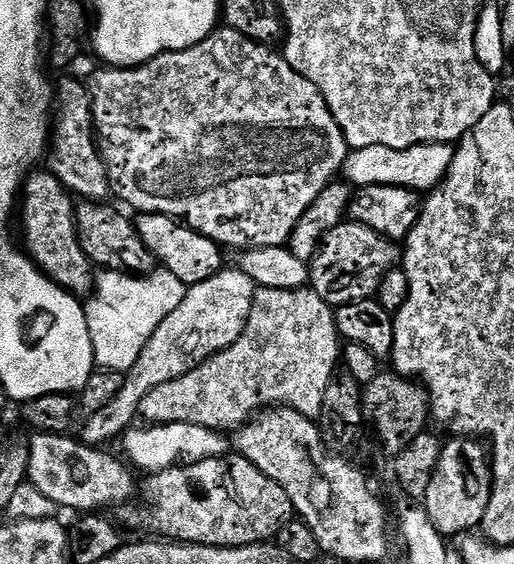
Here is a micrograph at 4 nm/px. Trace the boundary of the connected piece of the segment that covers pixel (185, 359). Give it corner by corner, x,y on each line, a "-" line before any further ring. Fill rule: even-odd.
236,266
222,267
221,272
207,278
207,282
199,282
186,287
183,302
179,302
179,306
175,306
175,310
171,310
171,314
167,314
167,318
163,318
163,322
159,322
159,330
155,330
155,334
151,334
147,346
143,346
143,354
139,358
139,362
135,362
135,366
131,366
125,373
123,390
119,390
119,394
115,394
114,400
108,406
103,406
103,410
99,410
99,414
90,416
84,421
85,429
79,433
80,439
84,443
94,446
105,446
108,445
105,444
108,440
113,440
116,436
117,439
124,437
125,433
134,427
135,421
138,419
143,398
147,398
147,394
151,394
151,390
155,390
155,386
163,386
163,382
183,378
183,374
195,370
215,354
227,350
227,346
231,346
244,334
249,315
253,313
253,299
257,296
257,290
257,283
251,278
247,278
247,274
243,274
241,269

